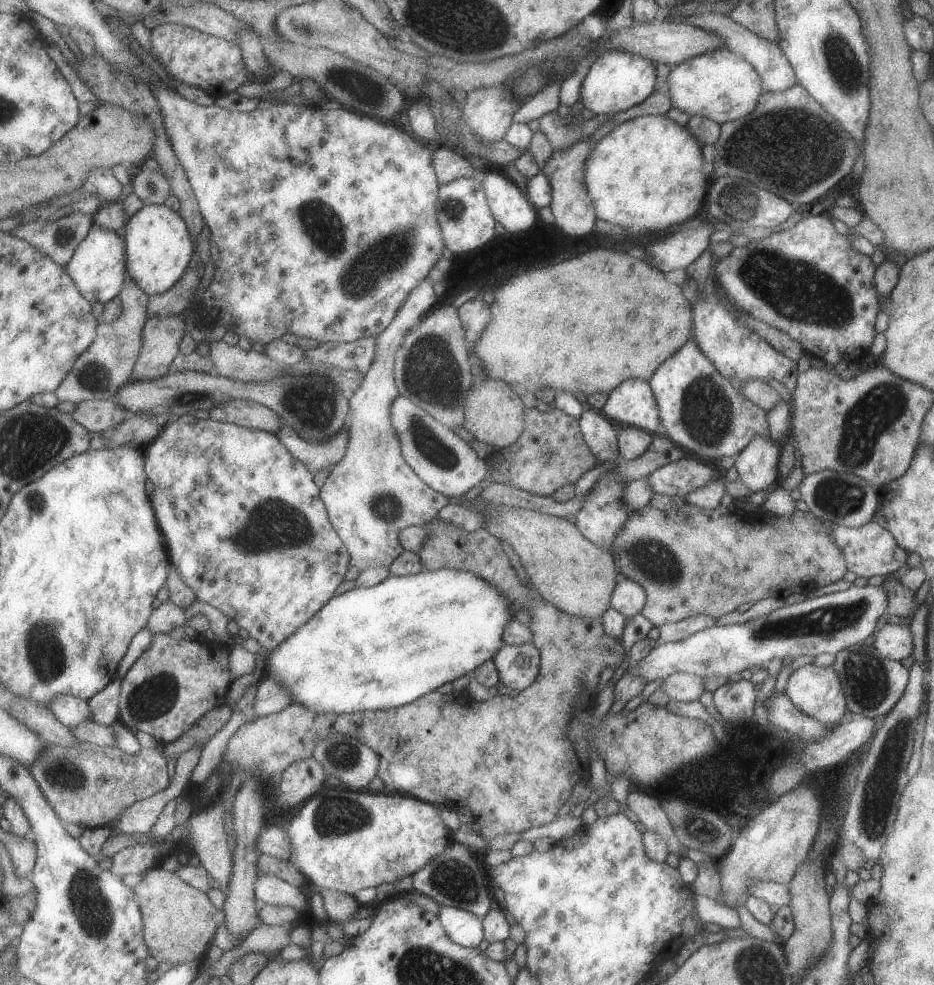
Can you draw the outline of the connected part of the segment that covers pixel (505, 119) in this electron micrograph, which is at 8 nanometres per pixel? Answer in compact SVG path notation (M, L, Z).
M506 84L488 86L468 92L467 100L463 106L463 118L468 122L470 130L484 143L495 142L503 138L511 124L511 116L526 101L523 97L516 97L512 88Z

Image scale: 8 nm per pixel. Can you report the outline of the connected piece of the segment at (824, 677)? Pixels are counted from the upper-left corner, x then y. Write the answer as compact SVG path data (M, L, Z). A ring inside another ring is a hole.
M813 663L797 667L788 677L784 693L789 700L808 717L826 726L834 726L843 721L847 713L846 700L832 665L827 667L815 666Z

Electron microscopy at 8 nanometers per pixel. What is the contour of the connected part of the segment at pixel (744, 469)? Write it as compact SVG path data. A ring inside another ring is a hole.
M757 435L734 457L738 478L751 492L769 490L778 484L780 443Z

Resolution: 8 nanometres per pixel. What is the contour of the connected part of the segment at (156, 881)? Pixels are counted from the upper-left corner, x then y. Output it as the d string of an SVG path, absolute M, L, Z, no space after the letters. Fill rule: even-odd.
M160 865L146 871L141 882L134 887L144 916L144 937L150 954L158 962L182 965L184 962L201 961L213 943L221 913L206 892L185 882L179 873L169 872Z

